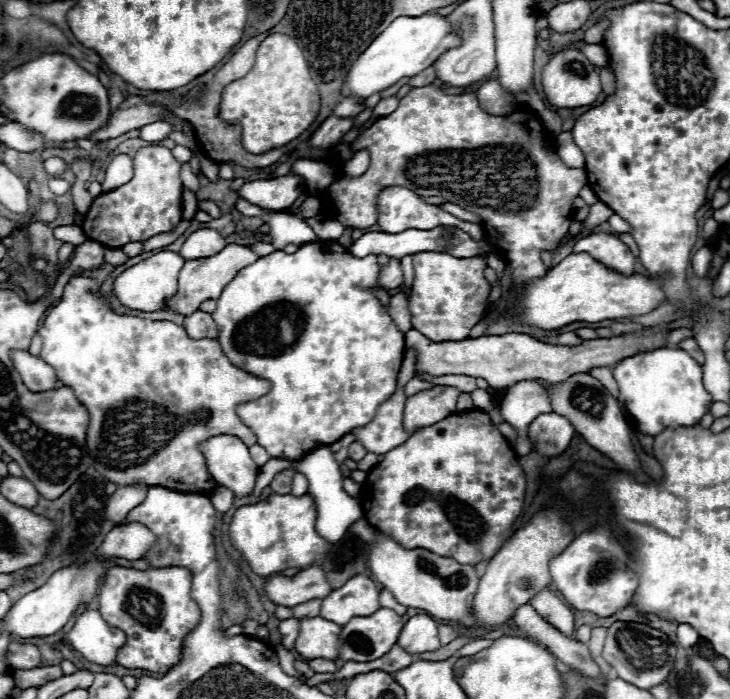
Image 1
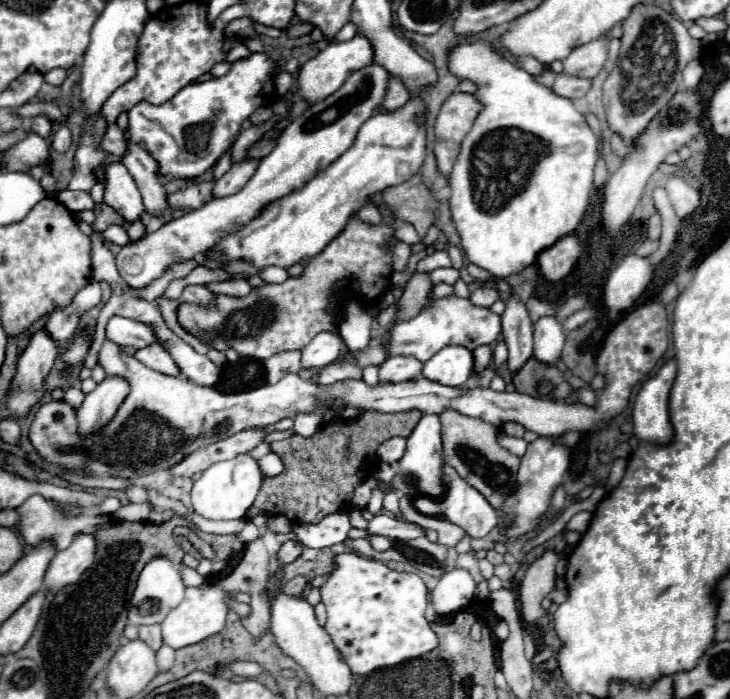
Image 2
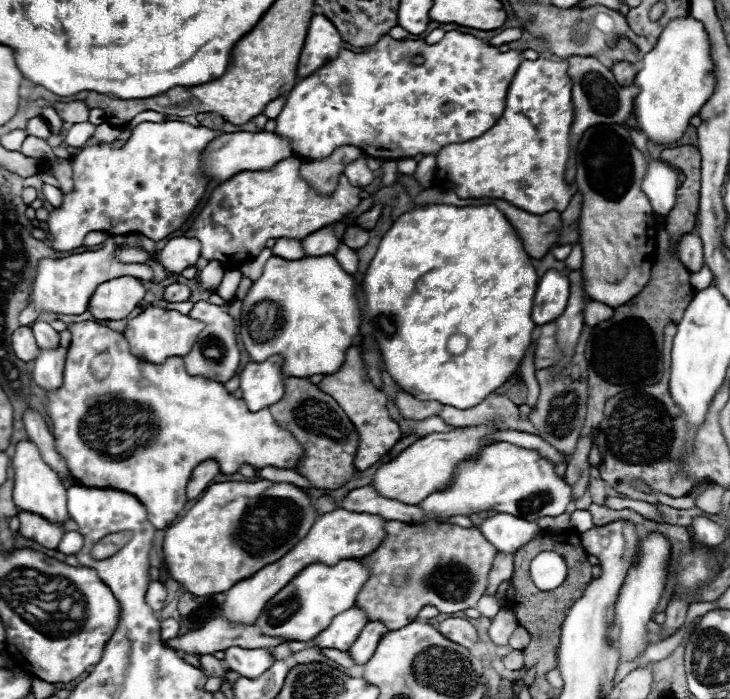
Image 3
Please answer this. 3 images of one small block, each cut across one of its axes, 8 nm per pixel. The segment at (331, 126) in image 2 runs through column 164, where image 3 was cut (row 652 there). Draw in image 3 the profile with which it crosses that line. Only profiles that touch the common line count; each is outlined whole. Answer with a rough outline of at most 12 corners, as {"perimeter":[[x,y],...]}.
{"perimeter":[[268,648],[224,650],[228,670],[256,678],[274,664]]}

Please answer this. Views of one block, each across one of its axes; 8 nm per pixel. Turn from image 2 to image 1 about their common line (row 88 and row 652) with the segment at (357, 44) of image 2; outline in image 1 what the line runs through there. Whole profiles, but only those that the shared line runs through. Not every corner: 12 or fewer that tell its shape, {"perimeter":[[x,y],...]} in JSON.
{"perimeter":[[300,618],[296,652],[302,658],[338,656],[340,626]]}

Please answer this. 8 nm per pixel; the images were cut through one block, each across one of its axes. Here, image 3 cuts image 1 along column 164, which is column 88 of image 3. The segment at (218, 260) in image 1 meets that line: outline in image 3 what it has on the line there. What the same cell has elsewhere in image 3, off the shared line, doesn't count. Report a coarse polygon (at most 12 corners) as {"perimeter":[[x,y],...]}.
{"perimeter":[[138,278],[98,286],[88,310],[98,320],[122,320],[146,290]]}

